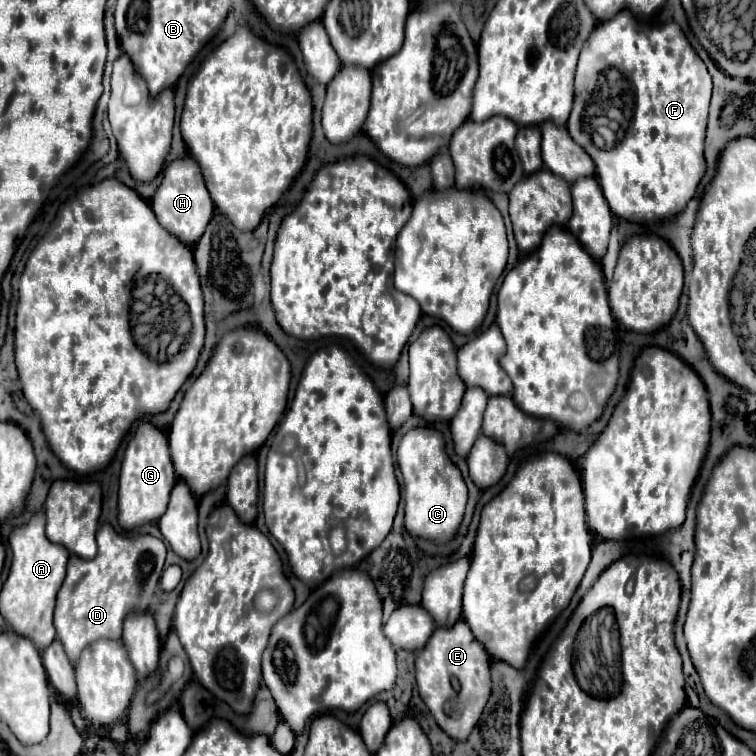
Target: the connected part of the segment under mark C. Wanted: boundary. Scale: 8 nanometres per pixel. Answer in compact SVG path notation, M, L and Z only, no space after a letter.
M432 428L410 430L396 452L398 466L404 478L404 526L410 536L418 536L430 542L450 542L464 518L468 490L460 470L444 452L444 438Z

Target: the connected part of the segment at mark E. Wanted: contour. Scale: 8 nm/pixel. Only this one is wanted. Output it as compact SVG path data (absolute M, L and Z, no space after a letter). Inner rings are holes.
M458 620L456 628L436 628L436 636L428 640L428 648L416 654L416 680L420 698L428 706L436 724L452 740L464 742L480 720L492 692L490 658L464 620Z

